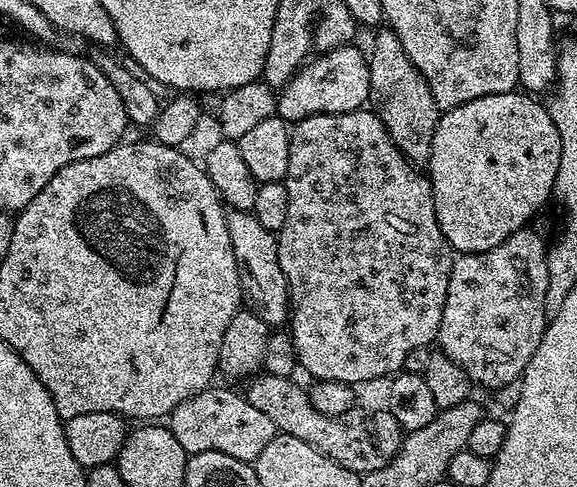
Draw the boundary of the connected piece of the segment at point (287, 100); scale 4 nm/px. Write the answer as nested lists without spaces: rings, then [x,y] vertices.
[[[355,46],[337,48],[325,52],[323,56],[315,56],[313,60],[302,65],[298,73],[290,79],[277,97],[277,115],[287,122],[297,122],[305,116],[324,114],[348,114],[367,107],[370,98],[370,61],[367,53]]]

